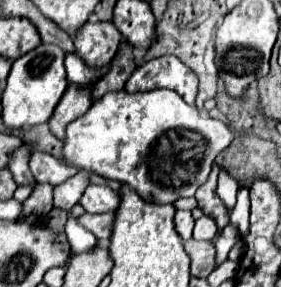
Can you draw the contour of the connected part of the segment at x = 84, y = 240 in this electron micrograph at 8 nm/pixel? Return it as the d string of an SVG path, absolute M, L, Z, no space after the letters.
M69 217L65 233L67 233L67 239L69 239L73 255L75 253L87 253L87 249L93 249L97 245L95 235L91 235L85 227L81 227L75 217Z

